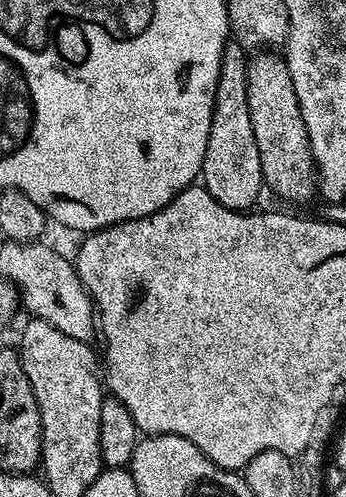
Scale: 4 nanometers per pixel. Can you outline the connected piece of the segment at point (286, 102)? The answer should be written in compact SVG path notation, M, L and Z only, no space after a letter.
M259 51L248 60L247 78L249 79L249 119L253 119L253 139L257 139L257 151L261 155L261 171L263 172L263 184L268 190L272 189L283 201L292 201L295 205L303 205L317 197L317 170L315 156L309 143L309 131L305 129L305 119L301 119L301 103L297 103L297 91L293 87L293 75L289 75L289 67L282 56L275 57L269 51Z

